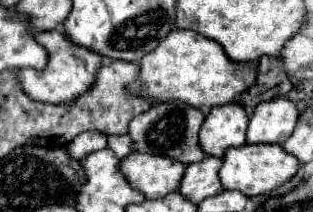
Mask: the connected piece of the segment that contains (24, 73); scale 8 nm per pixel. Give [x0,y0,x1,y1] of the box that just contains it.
[17,30,103,104]

